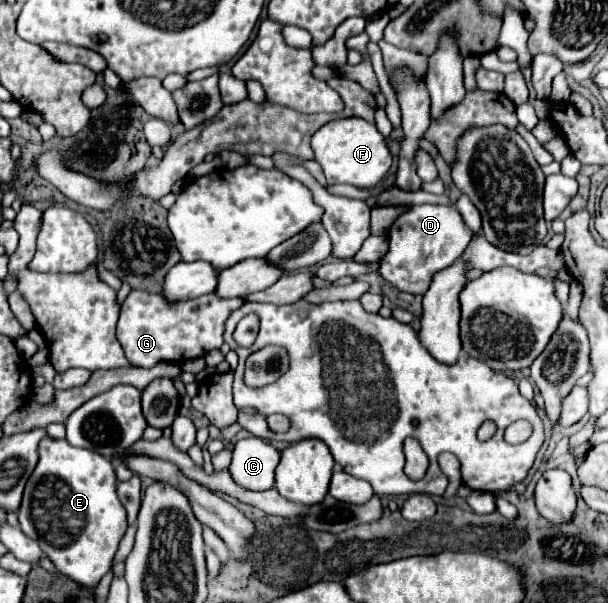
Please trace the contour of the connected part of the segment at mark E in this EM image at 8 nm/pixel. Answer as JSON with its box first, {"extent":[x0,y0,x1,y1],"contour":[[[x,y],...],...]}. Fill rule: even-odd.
{"extent":[18,439,128,587],"contour":[[[42,439],[40,461],[30,475],[22,505],[18,509],[20,529],[38,539],[42,553],[70,579],[96,587],[110,571],[118,543],[128,527],[126,509],[116,495],[116,473],[112,461],[90,449],[72,447],[56,439]]]}

